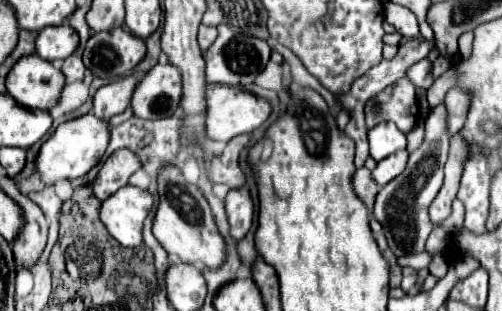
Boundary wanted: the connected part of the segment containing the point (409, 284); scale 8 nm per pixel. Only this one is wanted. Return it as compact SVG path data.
M404 268L404 278L402 278L402 290L404 292L412 292L412 288L418 282L418 272L412 268Z

